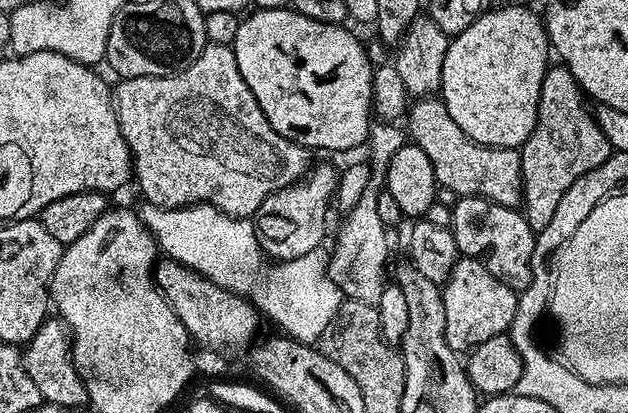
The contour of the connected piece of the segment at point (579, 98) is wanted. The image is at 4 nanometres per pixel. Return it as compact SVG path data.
M552 64L545 71L545 79L541 79L537 123L529 139L519 149L523 176L521 212L535 234L548 225L565 191L569 191L569 187L573 187L581 175L601 167L601 163L610 159L612 152L608 139L595 122L592 106L577 79L573 79L566 65Z

